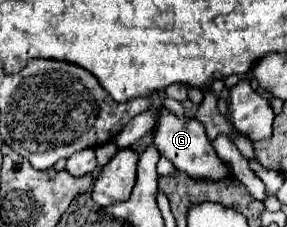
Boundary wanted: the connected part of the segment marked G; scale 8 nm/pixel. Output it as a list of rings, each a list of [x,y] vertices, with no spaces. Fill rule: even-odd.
[[[164,107],[156,133],[154,133],[154,145],[162,155],[166,155],[174,163],[176,169],[186,171],[188,175],[192,175],[196,179],[220,181],[220,179],[226,179],[232,175],[230,165],[218,157],[212,141],[206,137],[204,125],[198,119],[180,119]]]

